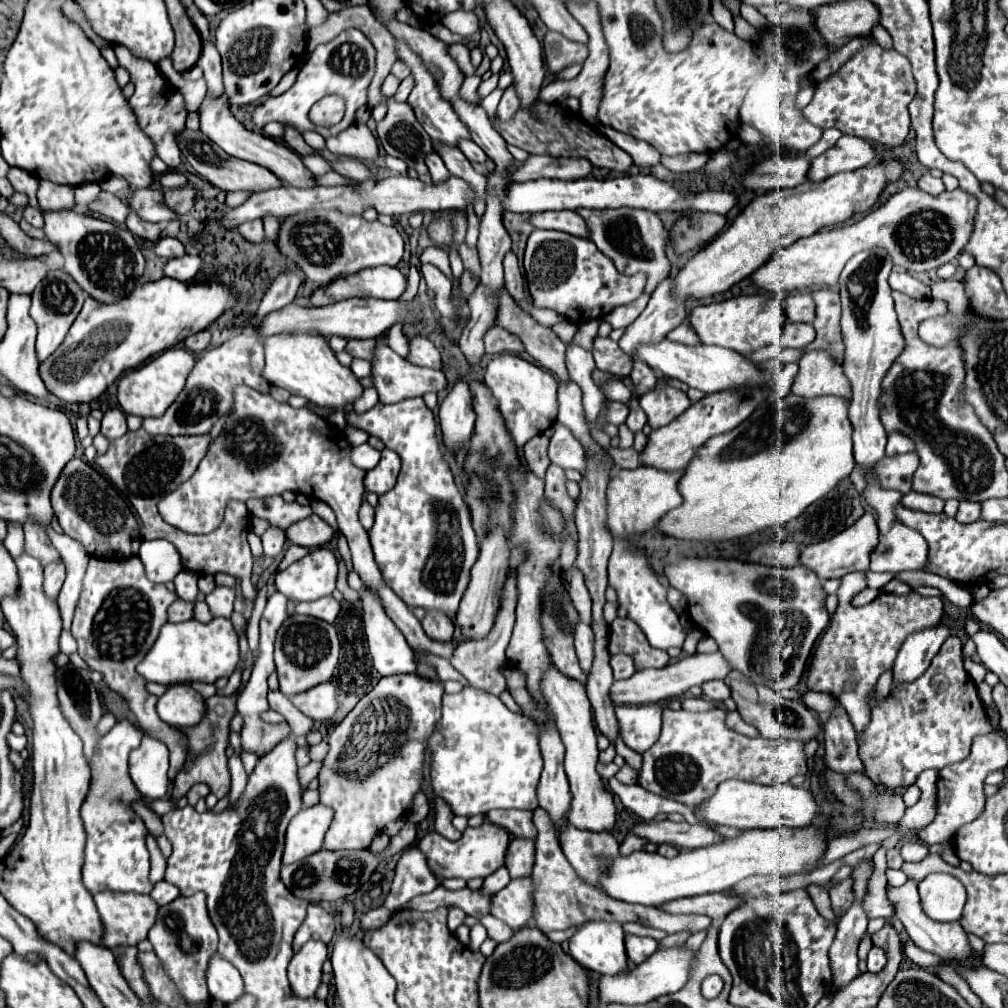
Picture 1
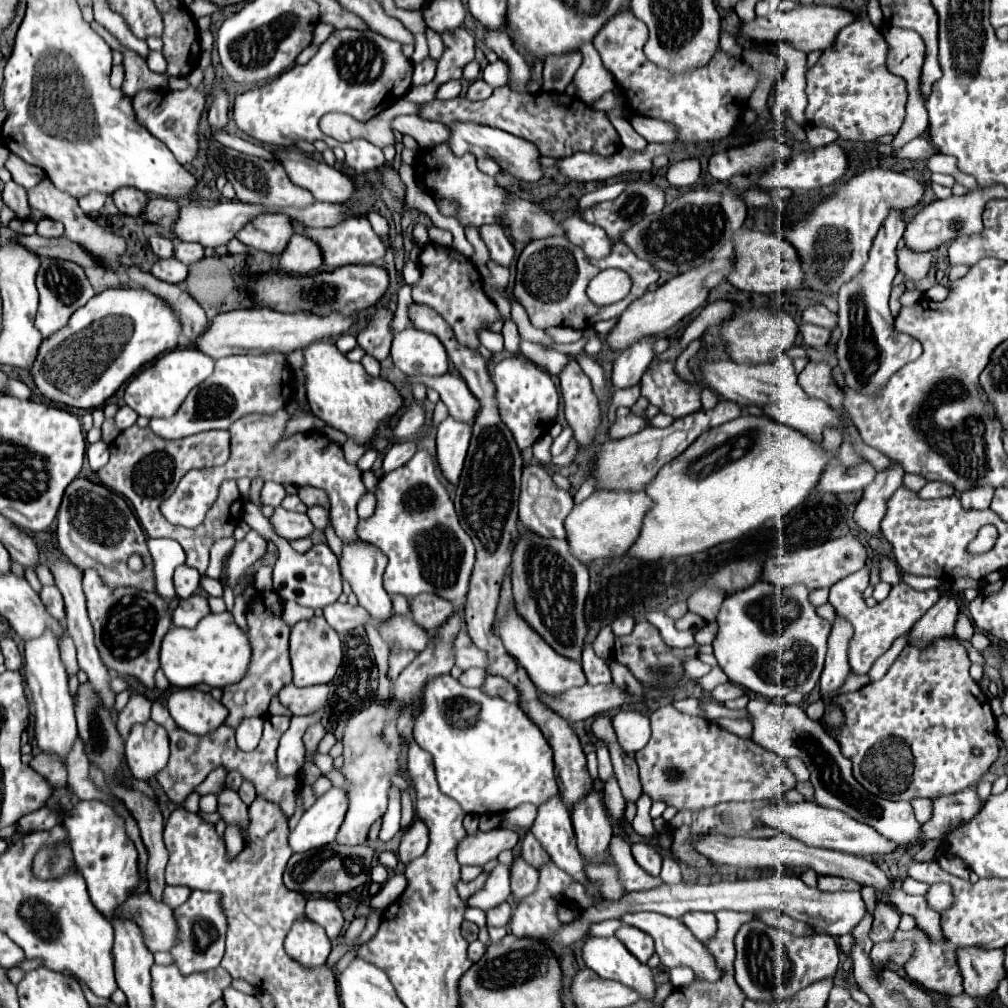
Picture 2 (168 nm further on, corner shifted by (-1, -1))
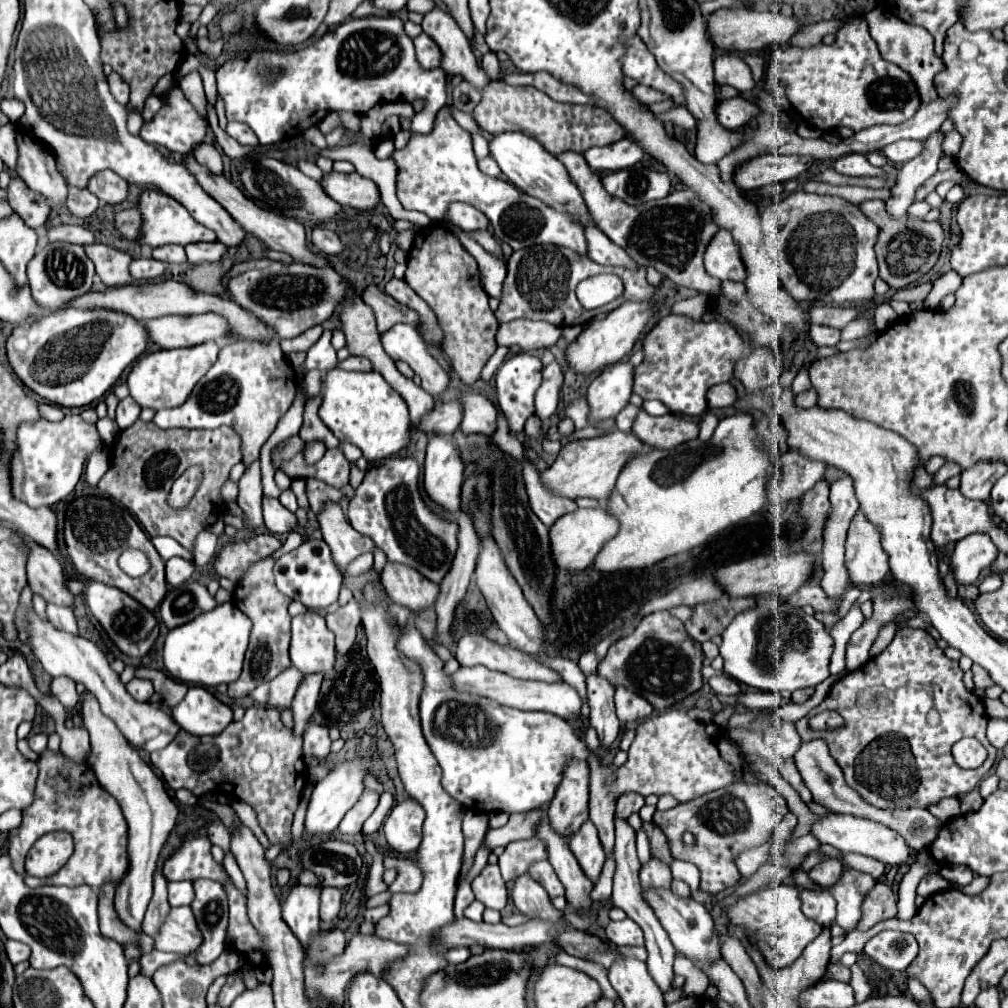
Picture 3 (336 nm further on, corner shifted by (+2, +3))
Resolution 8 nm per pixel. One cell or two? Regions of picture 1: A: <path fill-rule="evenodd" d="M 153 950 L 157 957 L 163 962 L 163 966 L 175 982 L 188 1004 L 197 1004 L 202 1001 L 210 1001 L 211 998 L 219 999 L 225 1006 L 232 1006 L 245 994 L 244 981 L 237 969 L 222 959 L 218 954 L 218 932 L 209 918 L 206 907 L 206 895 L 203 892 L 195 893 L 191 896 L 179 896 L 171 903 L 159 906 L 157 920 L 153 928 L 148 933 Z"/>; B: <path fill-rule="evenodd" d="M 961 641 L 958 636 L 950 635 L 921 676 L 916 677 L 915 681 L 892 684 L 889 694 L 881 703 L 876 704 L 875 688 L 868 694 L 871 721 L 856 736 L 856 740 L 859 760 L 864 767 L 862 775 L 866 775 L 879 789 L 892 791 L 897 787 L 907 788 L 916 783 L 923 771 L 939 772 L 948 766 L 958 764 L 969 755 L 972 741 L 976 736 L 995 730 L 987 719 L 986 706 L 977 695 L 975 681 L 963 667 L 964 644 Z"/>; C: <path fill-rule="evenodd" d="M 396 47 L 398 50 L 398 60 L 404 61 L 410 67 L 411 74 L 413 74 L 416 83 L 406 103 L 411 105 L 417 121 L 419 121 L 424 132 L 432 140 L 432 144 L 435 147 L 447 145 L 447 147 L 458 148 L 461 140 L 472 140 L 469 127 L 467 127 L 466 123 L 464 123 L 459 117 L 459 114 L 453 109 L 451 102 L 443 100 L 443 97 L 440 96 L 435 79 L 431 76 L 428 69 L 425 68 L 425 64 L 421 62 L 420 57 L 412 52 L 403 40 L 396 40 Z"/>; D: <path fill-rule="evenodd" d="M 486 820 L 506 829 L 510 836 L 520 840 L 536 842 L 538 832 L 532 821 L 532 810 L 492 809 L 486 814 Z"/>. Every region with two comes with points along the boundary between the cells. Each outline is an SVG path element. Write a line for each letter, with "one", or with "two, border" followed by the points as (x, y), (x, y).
A: two, border (217, 954), (209, 961), (205, 971), (207, 992), (211, 997)
B: one
C: one
D: one

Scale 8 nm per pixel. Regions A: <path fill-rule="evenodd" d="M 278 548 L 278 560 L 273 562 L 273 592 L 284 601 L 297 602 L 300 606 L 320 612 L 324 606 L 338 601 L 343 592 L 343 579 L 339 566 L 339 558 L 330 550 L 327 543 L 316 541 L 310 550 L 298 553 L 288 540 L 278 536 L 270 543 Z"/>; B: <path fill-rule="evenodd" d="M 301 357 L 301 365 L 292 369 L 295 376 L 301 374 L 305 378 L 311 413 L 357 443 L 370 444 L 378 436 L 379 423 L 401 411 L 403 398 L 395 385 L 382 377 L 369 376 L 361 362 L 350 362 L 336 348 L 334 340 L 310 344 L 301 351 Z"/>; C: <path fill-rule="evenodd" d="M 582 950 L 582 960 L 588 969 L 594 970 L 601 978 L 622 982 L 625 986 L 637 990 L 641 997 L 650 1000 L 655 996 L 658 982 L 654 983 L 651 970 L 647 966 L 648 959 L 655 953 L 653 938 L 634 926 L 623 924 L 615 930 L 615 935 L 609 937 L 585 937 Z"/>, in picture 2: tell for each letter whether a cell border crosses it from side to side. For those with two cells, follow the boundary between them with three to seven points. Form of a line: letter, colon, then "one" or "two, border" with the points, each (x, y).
A: one
B: one
C: two, border (614, 936), (629, 951), (645, 964)

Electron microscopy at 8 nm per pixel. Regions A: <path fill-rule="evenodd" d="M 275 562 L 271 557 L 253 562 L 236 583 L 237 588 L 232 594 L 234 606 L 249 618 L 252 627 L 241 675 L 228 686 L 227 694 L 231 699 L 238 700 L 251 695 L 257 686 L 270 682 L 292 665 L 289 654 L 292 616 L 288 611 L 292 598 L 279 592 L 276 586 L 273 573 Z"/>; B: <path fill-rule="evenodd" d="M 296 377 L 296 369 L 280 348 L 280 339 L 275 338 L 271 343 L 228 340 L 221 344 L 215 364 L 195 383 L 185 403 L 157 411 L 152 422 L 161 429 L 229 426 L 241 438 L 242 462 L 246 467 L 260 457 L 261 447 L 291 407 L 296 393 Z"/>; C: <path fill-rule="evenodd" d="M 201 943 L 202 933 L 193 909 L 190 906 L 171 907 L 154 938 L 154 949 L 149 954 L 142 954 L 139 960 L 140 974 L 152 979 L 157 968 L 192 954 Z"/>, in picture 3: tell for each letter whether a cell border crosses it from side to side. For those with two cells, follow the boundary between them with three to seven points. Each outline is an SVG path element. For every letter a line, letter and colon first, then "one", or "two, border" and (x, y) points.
A: one
B: one
C: two, border (154, 949), (174, 951), (181, 956)

